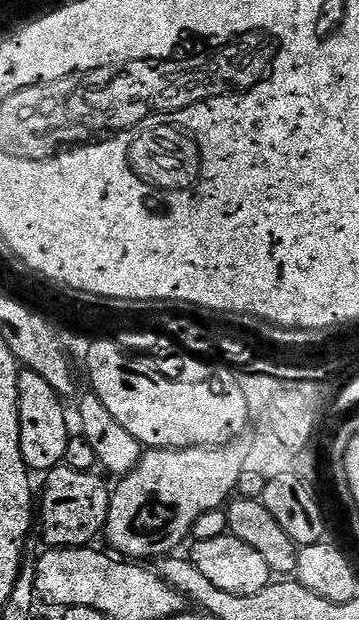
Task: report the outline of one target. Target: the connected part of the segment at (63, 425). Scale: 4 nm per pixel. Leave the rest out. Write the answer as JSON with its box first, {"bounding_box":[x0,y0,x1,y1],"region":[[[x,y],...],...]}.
{"bounding_box":[17,369,67,472],"region":[[[20,369],[17,380],[17,396],[19,397],[19,439],[21,440],[21,456],[27,469],[32,472],[46,472],[60,465],[67,456],[67,414],[63,411],[64,399],[57,391],[49,388],[49,383],[37,372]]]}

